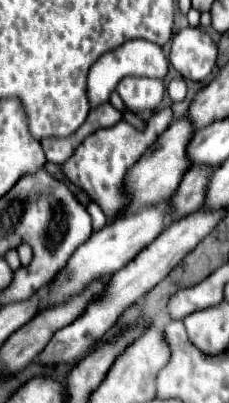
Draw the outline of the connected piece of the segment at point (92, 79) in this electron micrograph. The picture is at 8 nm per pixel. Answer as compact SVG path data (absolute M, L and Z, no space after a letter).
M126 41L118 49L112 49L110 53L104 53L98 59L88 75L88 99L92 107L98 107L108 101L110 91L116 89L118 81L128 75L140 75L140 77L154 77L154 79L164 79L168 71L168 59L162 53L162 47L156 43L148 41Z

